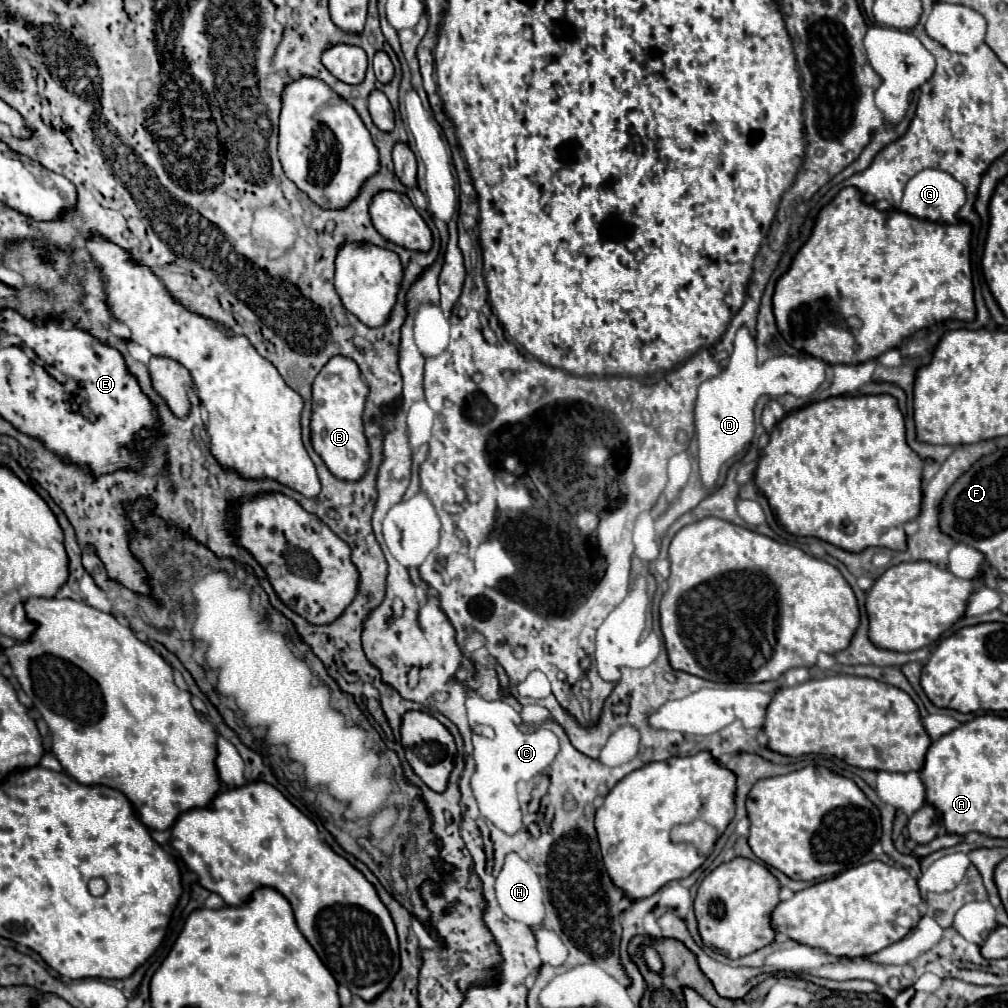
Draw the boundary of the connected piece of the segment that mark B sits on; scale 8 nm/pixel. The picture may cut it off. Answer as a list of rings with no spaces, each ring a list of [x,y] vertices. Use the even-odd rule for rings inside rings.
[[[333,356],[333,360],[325,364],[313,382],[313,448],[323,458],[329,472],[339,480],[357,482],[367,474],[365,464],[371,458],[363,432],[363,410],[367,396],[369,386],[361,378],[357,364],[353,364],[353,360],[345,360],[345,356]]]

